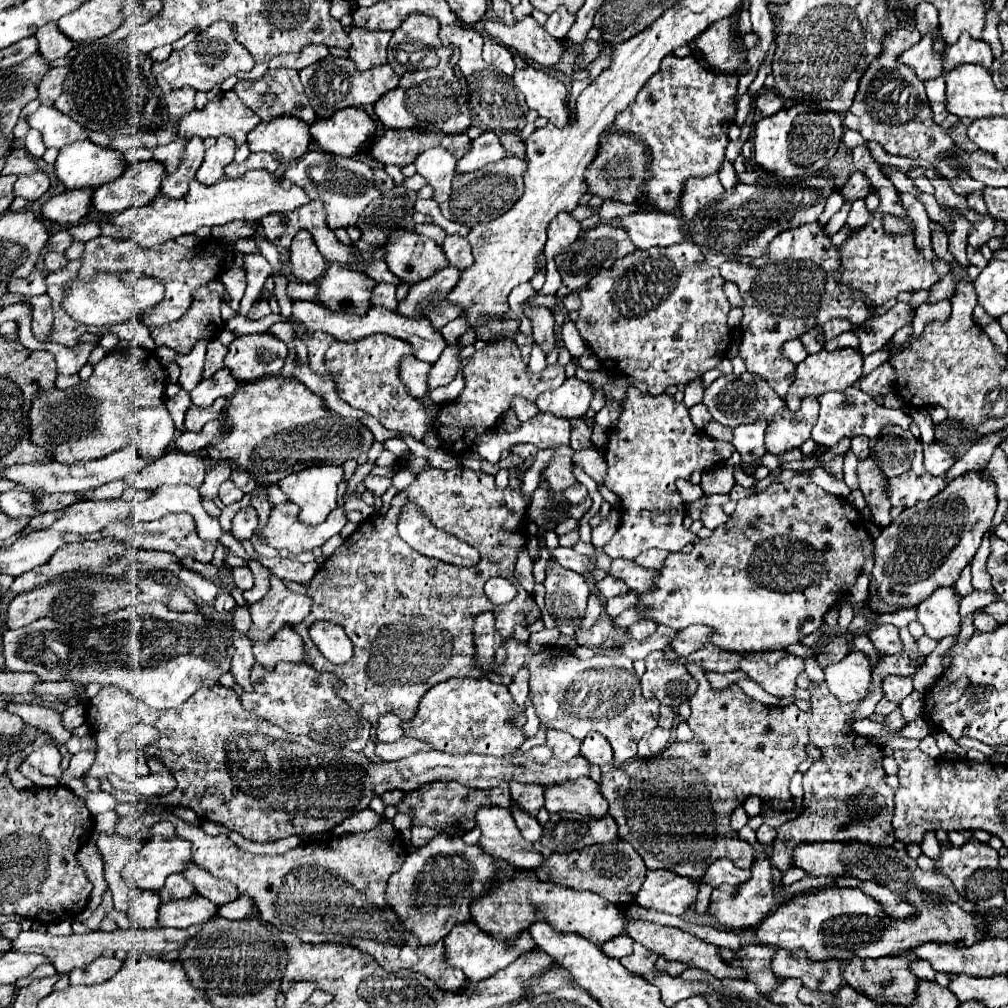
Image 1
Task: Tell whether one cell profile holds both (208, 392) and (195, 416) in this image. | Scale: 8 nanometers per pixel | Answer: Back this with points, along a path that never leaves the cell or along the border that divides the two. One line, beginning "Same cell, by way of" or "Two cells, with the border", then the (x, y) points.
Two cells, with the border (192, 403), (196, 404), (196, 406), (208, 407), (211, 406), (218, 398), (227, 398), (228, 400)

